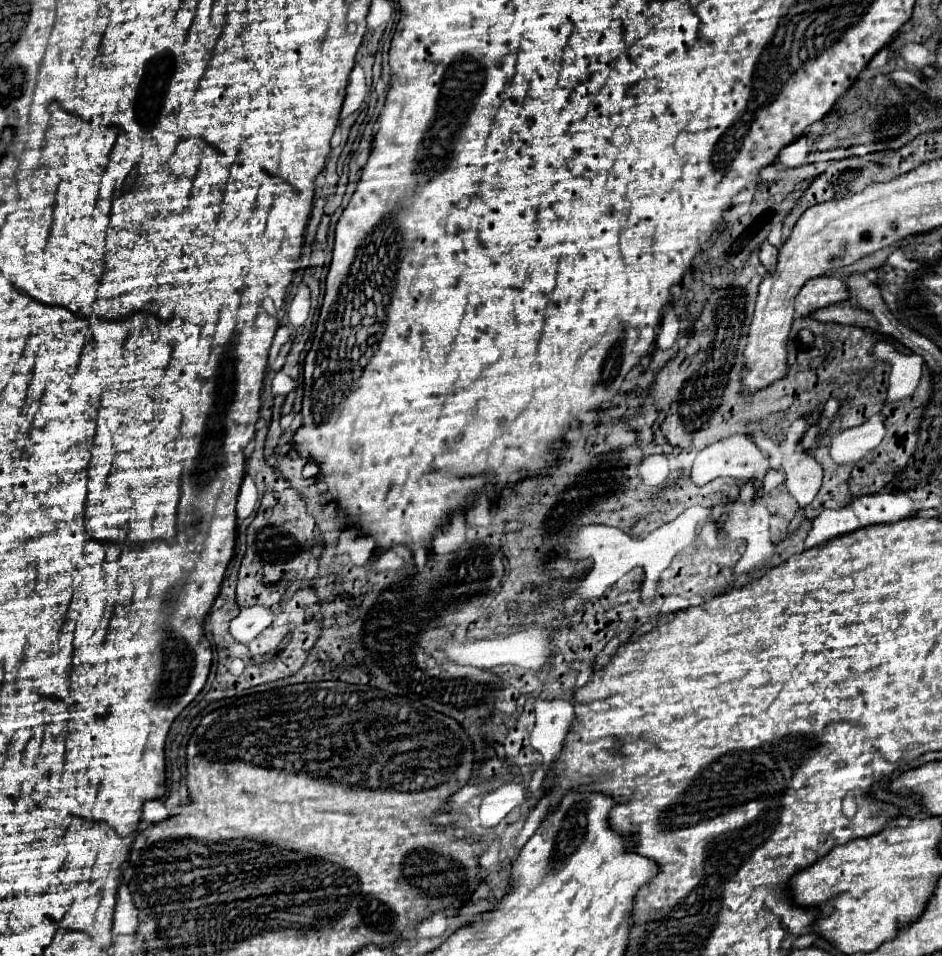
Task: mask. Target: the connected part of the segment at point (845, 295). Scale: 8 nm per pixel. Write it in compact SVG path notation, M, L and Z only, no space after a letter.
M819 276L809 280L795 298L795 314L799 318L809 318L815 310L833 306L837 302L849 300L849 288L839 278Z

